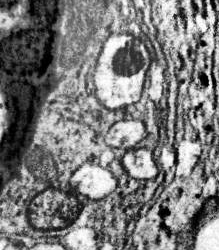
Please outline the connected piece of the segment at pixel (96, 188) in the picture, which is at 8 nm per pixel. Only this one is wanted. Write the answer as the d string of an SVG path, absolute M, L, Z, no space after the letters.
M82 164L70 178L70 188L84 194L88 200L106 198L110 192L114 192L116 184L118 180L114 174L98 164Z

